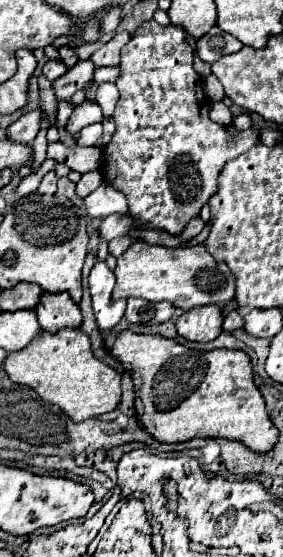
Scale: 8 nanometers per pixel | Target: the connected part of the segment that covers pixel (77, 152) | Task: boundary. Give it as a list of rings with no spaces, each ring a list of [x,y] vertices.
[[[49,143],[47,148],[47,158],[56,159],[60,163],[66,161],[66,165],[71,170],[78,173],[94,171],[102,163],[102,151],[98,147],[83,147],[76,143],[72,148],[68,148],[64,143]]]

